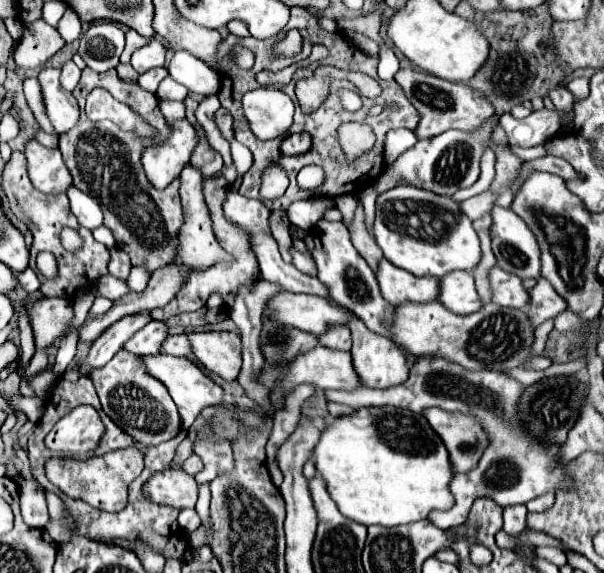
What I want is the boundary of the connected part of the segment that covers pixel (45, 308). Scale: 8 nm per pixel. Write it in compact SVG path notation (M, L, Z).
M36 299L26 303L26 315L34 331L36 349L46 349L60 339L72 321L72 305L66 299Z

